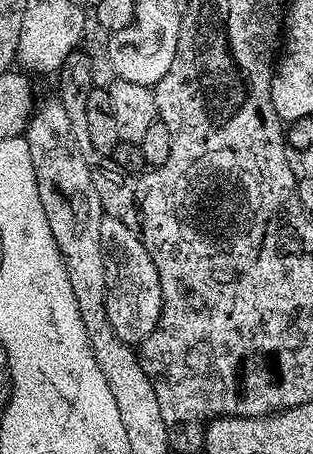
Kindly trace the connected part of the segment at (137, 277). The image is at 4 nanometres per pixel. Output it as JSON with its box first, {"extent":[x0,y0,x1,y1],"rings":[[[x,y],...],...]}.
{"extent":[101,217,162,344],"rings":[[[103,217],[101,234],[103,243],[114,245],[112,285],[106,291],[108,320],[120,340],[140,344],[156,328],[158,317],[162,314],[162,293],[156,264],[152,264],[152,256],[148,256],[148,248],[144,248],[135,230],[120,219]]]}

